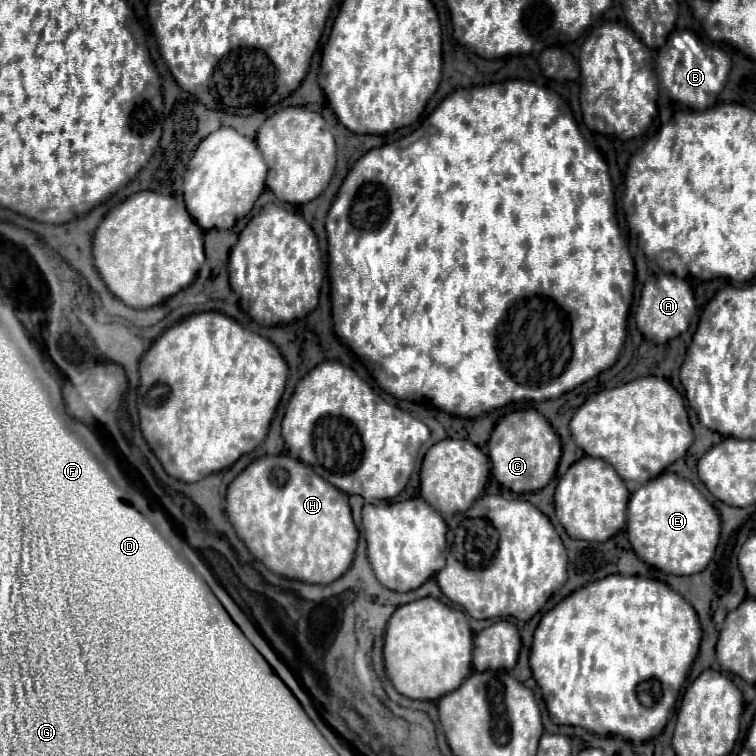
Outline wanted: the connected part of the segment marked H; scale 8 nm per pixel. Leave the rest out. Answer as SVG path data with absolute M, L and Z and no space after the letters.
M289 454L251 462L229 484L225 510L249 552L279 576L331 584L353 560L359 532L351 518L349 496Z

